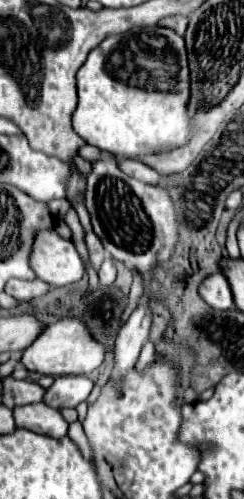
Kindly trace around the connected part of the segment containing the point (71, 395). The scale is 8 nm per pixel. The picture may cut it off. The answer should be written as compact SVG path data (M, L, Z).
M57 376L45 394L45 404L51 408L75 408L89 398L91 390L93 382L87 376Z

